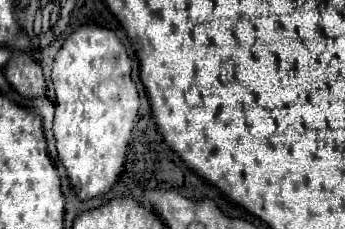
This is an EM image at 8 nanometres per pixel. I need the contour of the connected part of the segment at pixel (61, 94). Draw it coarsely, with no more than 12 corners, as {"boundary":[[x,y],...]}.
{"boundary":[[118,36],[54,58],[56,150],[80,200],[124,172],[140,108]]}

